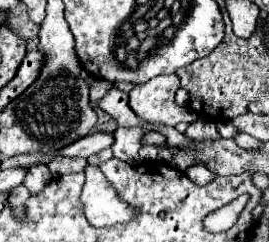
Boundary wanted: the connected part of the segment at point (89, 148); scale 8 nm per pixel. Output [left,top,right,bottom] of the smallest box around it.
[61,132,115,158]

